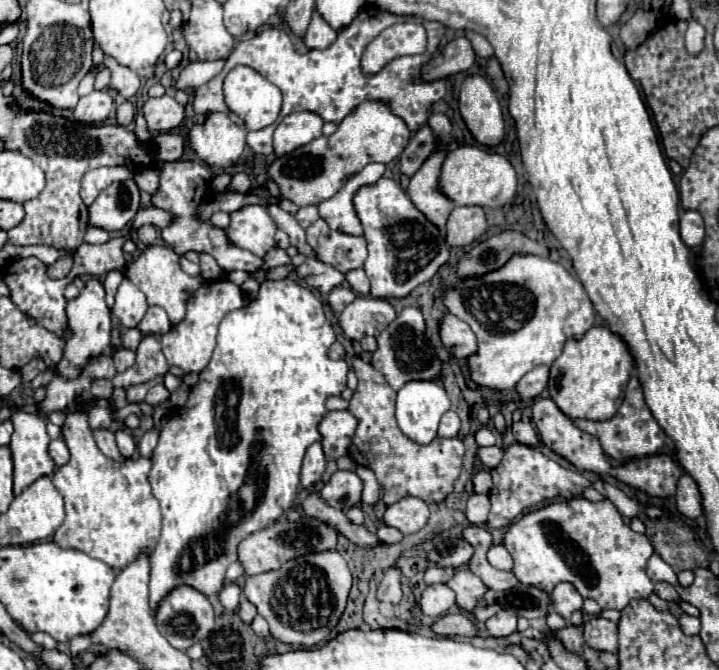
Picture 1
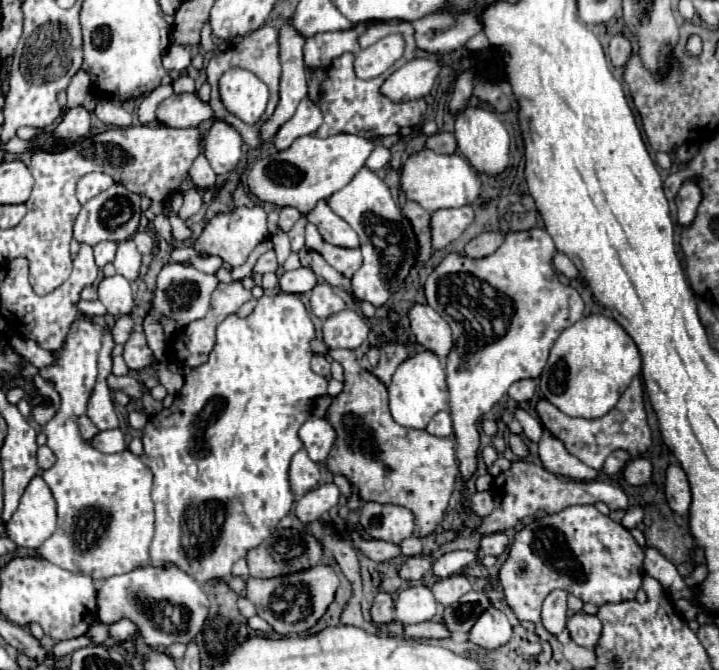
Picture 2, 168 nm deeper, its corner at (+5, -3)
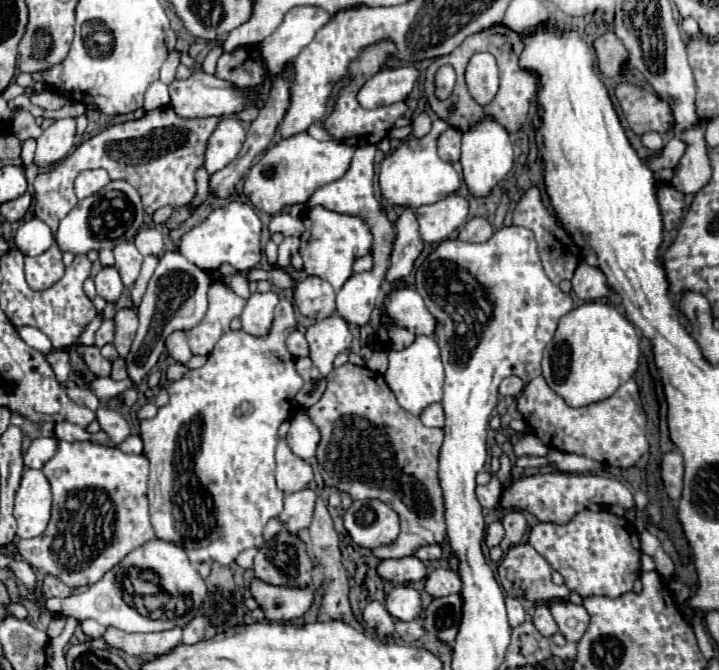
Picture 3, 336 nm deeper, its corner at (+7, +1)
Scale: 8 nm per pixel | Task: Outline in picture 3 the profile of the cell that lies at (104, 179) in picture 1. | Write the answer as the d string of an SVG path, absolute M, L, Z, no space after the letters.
M84 170L84 172L80 172L80 176L74 182L74 192L82 200L86 196L96 194L108 182L110 182L108 172L104 172L104 170Z

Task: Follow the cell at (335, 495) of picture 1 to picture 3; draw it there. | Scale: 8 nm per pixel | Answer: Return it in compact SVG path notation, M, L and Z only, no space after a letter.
M310 488L288 494L284 498L284 510L280 512L278 520L286 526L288 532L298 534L300 530L308 528L314 512L314 502L316 502L316 492Z

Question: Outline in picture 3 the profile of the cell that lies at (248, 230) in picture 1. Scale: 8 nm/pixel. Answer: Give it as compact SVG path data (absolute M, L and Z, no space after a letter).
M230 202L228 206L212 210L202 224L188 230L180 238L178 252L184 258L188 258L188 262L196 264L200 270L206 270L206 272L218 270L220 264L224 262L230 262L238 272L246 272L254 268L262 258L260 234L262 234L262 222L256 210L242 202Z

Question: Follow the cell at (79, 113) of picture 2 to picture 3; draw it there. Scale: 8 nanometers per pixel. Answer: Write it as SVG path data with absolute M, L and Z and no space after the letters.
M74 118L56 120L50 128L46 128L44 134L38 138L34 164L46 168L64 160L70 148L74 146L74 130L76 130Z

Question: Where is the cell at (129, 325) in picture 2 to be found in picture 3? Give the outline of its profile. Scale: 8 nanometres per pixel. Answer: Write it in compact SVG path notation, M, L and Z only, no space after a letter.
M104 320L102 326L96 332L96 346L102 348L104 344L110 344L114 340L114 322L112 320Z

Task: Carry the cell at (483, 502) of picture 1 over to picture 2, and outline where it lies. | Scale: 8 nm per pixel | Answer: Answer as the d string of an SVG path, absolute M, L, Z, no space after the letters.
M476 492L476 494L470 496L468 510L474 512L476 516L484 518L484 516L488 516L488 514L492 512L492 506L494 506L494 504L492 504L492 496L490 496L490 492Z

